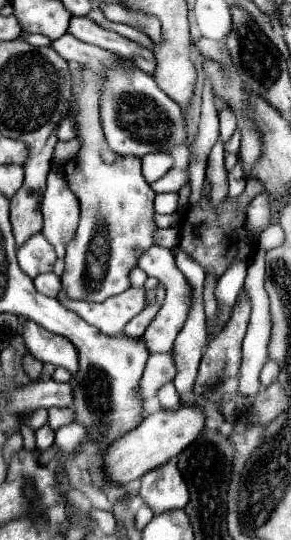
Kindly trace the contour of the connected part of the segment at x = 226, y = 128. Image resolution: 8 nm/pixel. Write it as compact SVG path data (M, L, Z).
M227 107L225 111L219 111L219 119L221 119L221 137L227 141L227 139L233 135L235 127L237 127L237 117L235 117L235 113Z

